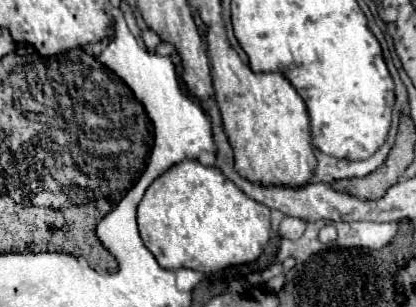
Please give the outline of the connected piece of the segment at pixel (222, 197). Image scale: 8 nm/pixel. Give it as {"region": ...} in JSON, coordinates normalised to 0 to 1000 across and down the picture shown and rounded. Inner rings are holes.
{"region":[[[440,521],[411,541],[353,612],[329,678],[329,730],[349,808],[373,834],[387,873],[397,879],[459,873],[488,893],[512,893],[541,879],[546,866],[603,860],[608,847],[623,840],[637,795],[647,788],[651,749],[642,671],[594,645],[550,580],[536,573],[526,547],[488,541],[474,521]]]}

